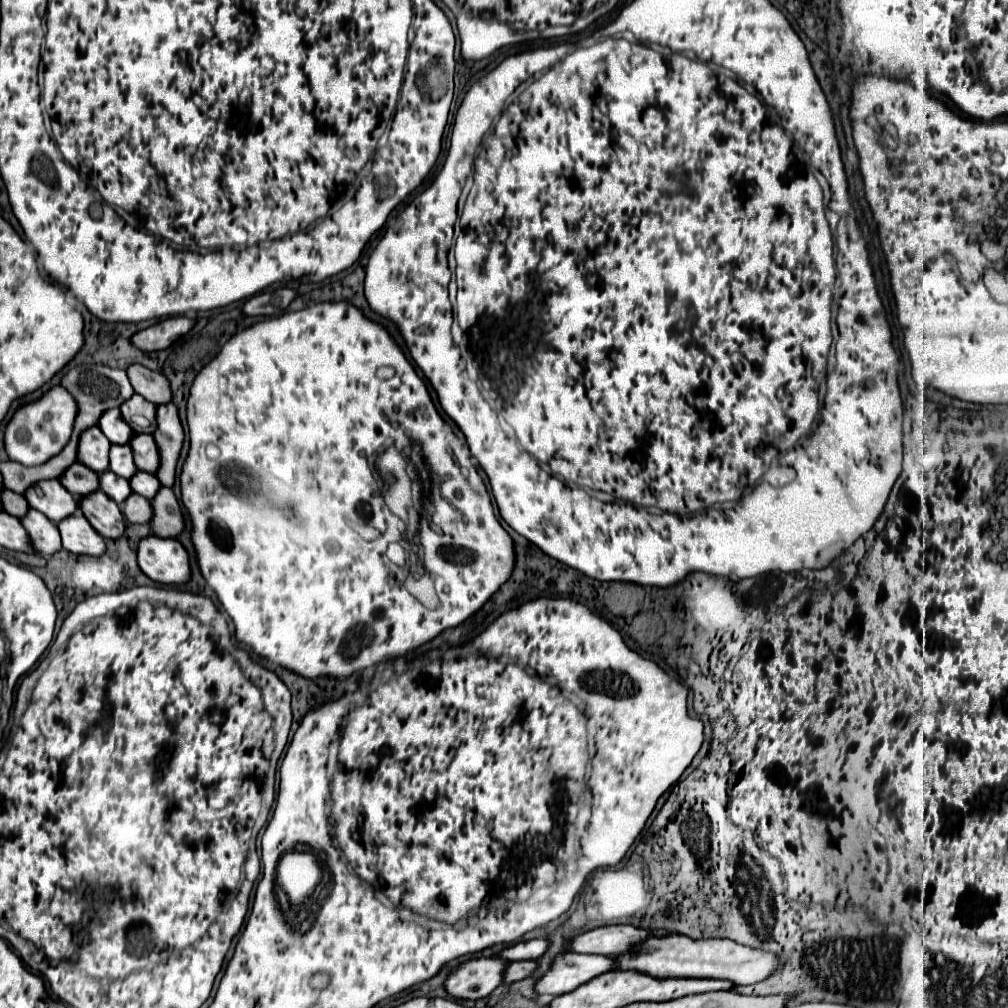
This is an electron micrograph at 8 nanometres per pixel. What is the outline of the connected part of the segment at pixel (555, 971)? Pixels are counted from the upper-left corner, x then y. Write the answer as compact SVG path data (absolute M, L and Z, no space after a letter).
M564 954L560 956L552 970L548 970L538 982L536 990L540 994L560 996L564 992L572 992L580 988L580 984L586 984L588 980L594 980L596 976L604 972L612 972L616 968L616 960L612 956L600 956L600 954Z

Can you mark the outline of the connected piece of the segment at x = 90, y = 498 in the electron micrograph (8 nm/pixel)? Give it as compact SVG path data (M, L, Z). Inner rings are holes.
M102 490L92 492L80 500L80 510L92 524L92 528L102 534L104 538L116 540L124 534L126 524L124 524L124 514L118 508L118 504L106 496Z

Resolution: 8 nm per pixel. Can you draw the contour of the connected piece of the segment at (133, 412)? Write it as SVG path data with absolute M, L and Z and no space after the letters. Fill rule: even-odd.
M134 394L128 402L124 402L124 404L120 406L120 412L122 412L124 420L128 420L132 426L134 426L134 422L132 422L134 416L144 416L144 418L148 418L150 422L156 422L156 404L140 398L138 394Z

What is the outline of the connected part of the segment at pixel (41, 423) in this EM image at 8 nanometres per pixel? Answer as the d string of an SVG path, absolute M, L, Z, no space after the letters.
M54 386L40 400L26 404L16 410L14 418L6 426L6 452L10 460L20 462L24 466L40 466L56 452L62 452L64 444L68 444L72 436L72 422L76 420L76 400L64 386Z

